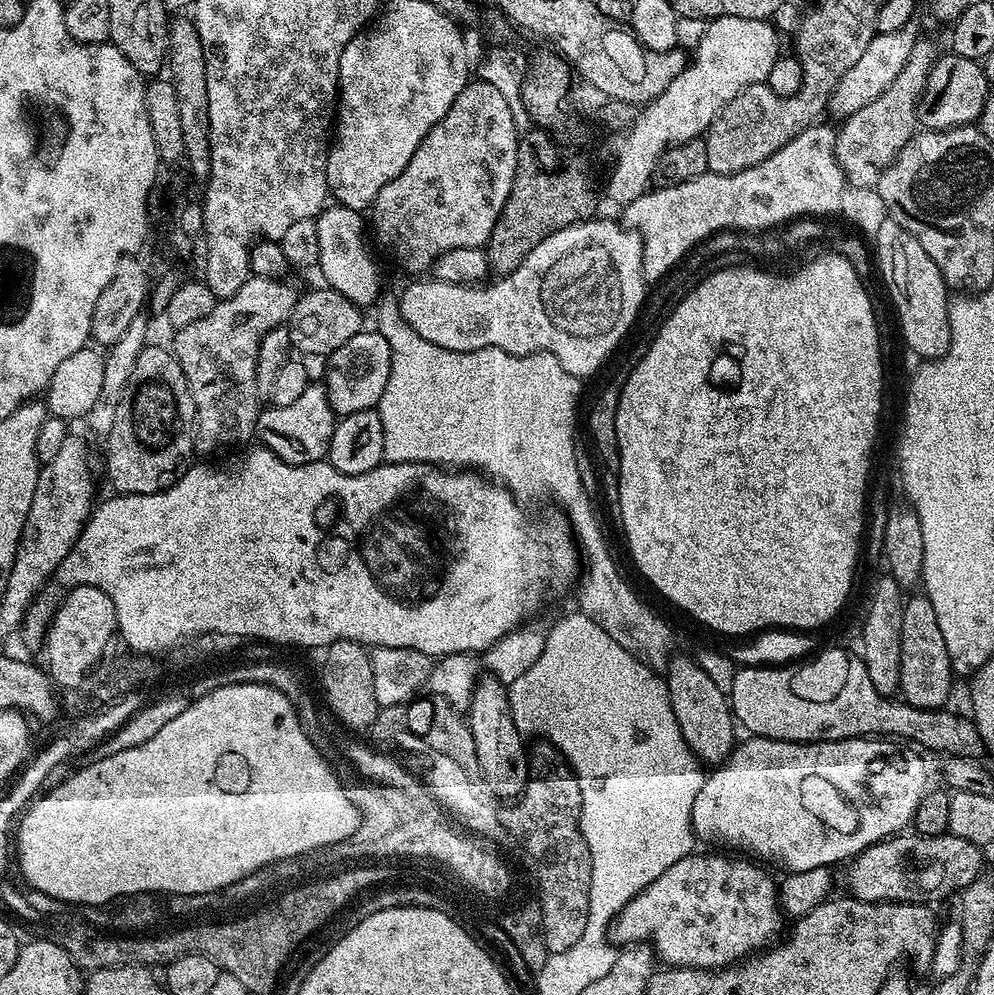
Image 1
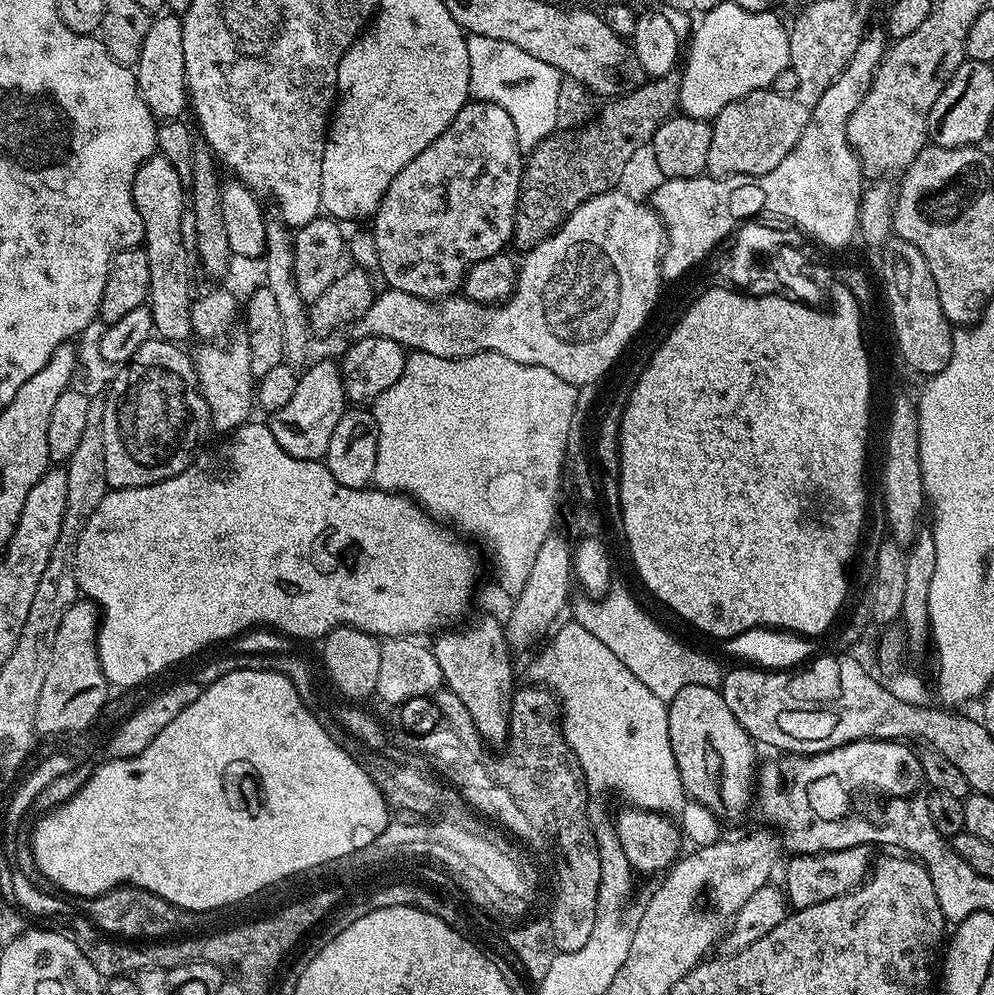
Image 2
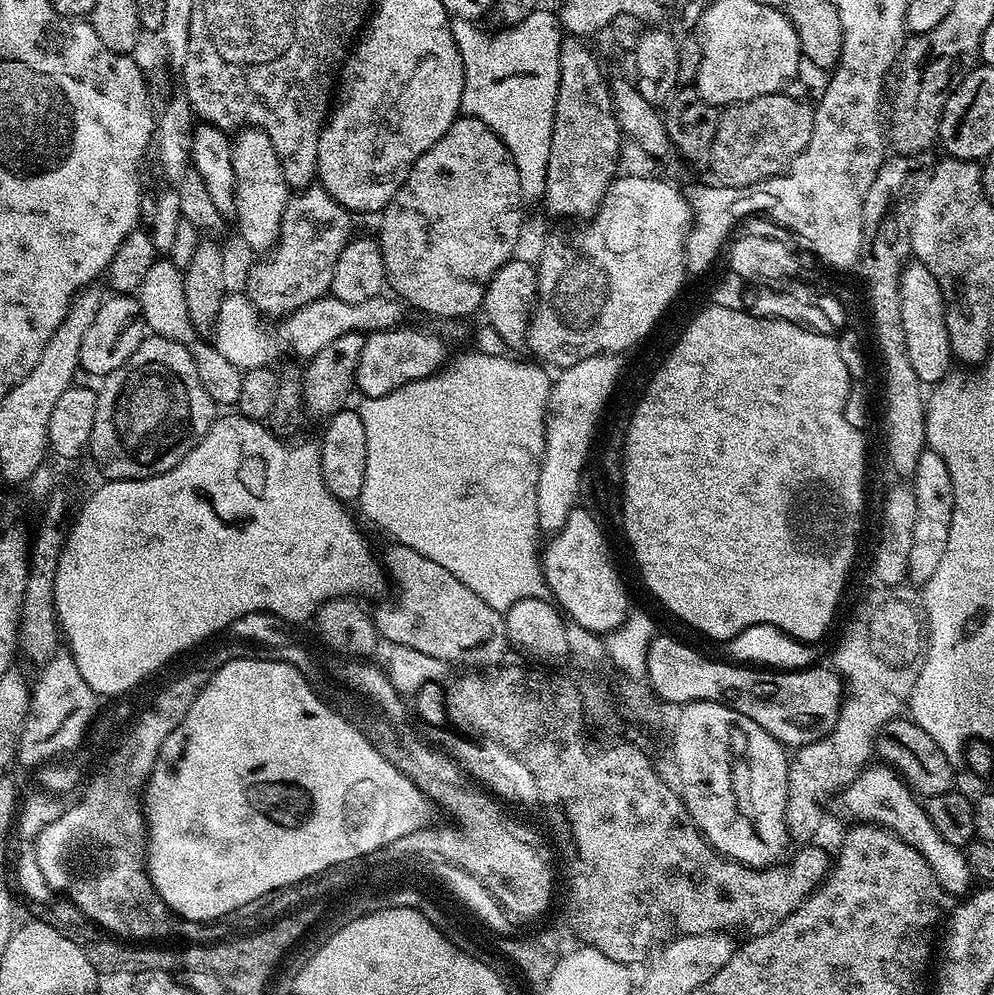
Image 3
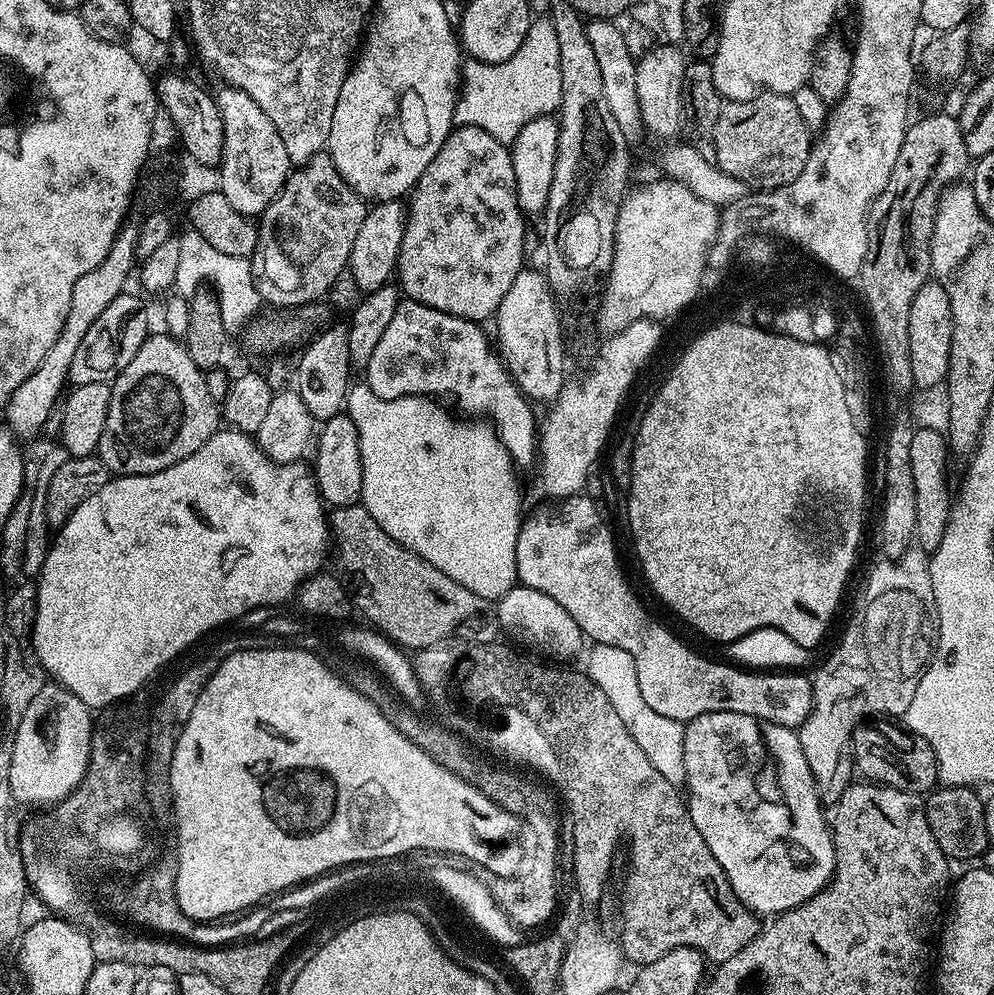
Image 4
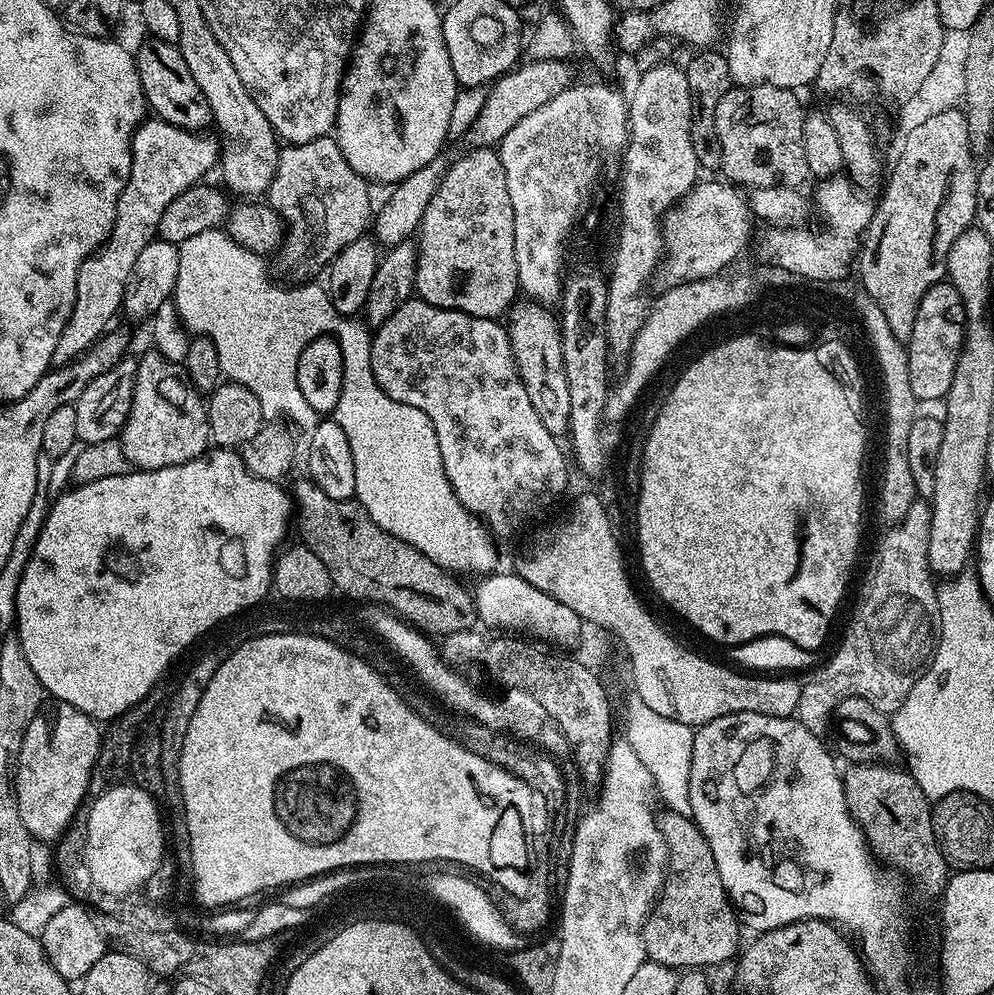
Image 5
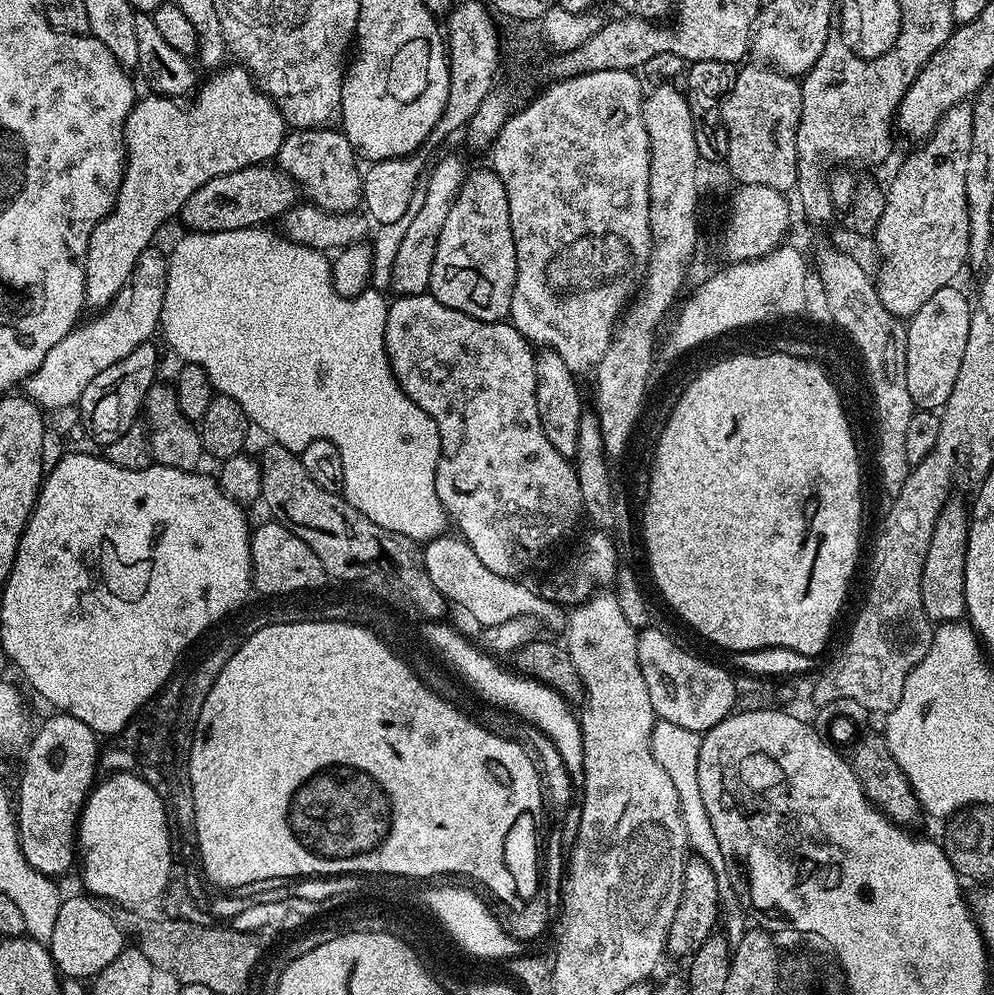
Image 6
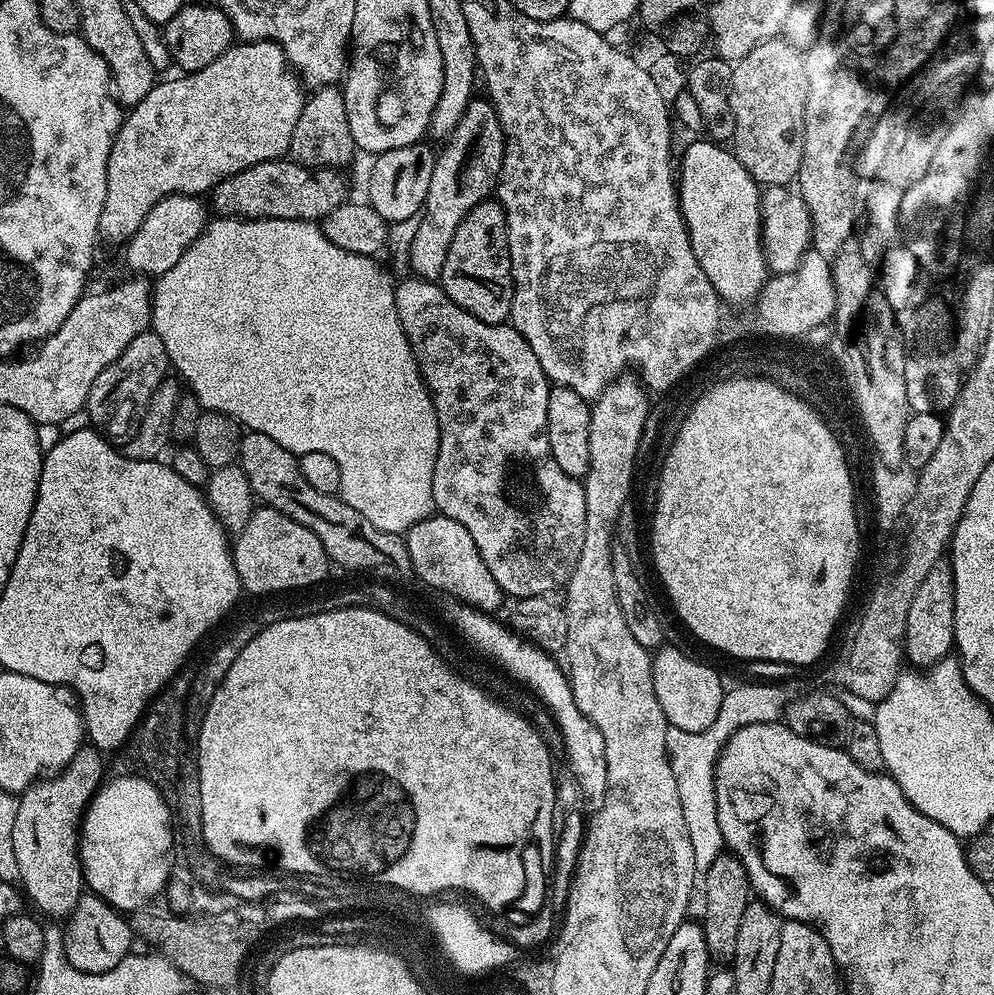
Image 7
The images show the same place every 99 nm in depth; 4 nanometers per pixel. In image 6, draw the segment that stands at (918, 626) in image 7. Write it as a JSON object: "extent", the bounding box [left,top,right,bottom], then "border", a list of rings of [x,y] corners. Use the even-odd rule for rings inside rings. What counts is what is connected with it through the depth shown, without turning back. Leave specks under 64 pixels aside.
{"extent":[922,499,968,622],"border":[[[949,499],[948,505],[938,514],[934,534],[930,534],[930,550],[926,550],[926,562],[922,565],[922,606],[933,622],[956,622],[965,615],[964,595],[966,586],[966,546],[968,545],[967,503]]]}

